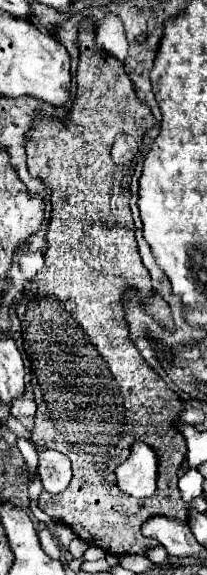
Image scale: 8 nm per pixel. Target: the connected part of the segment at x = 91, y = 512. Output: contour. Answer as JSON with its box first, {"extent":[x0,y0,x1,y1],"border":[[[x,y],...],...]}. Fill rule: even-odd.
{"extent":[17,19,189,557],"border":[[[85,19],[79,25],[79,51],[81,51],[81,57],[79,57],[79,71],[77,71],[77,95],[75,95],[73,107],[69,111],[69,117],[65,121],[63,119],[47,119],[47,117],[37,119],[33,131],[29,131],[29,135],[27,135],[29,139],[27,139],[27,147],[25,147],[27,149],[27,167],[29,167],[29,173],[31,173],[31,177],[41,179],[41,183],[45,185],[45,189],[51,195],[51,207],[53,207],[51,219],[49,219],[49,229],[47,229],[47,251],[43,255],[45,257],[45,267],[37,275],[37,279],[25,287],[25,299],[17,305],[17,315],[19,315],[21,325],[23,325],[23,349],[27,351],[29,361],[31,361],[31,377],[33,377],[31,383],[33,383],[33,393],[35,393],[35,403],[37,403],[35,429],[31,433],[31,439],[35,441],[35,445],[43,445],[47,449],[61,451],[63,455],[67,455],[71,459],[71,465],[73,465],[73,479],[71,479],[69,487],[57,499],[39,499],[39,509],[43,509],[53,519],[61,519],[67,527],[73,529],[73,533],[79,539],[83,539],[87,545],[101,547],[105,553],[111,553],[111,555],[117,555],[117,557],[125,555],[125,553],[147,555],[149,549],[153,549],[153,547],[159,545],[159,543],[153,543],[153,541],[151,543],[149,541],[141,541],[141,525],[147,519],[151,519],[155,515],[163,515],[163,517],[169,517],[169,519],[175,519],[175,521],[181,521],[181,523],[189,521],[189,509],[185,507],[185,501],[181,499],[181,493],[179,493],[179,487],[177,487],[177,481],[179,481],[177,469],[181,467],[183,457],[187,453],[187,443],[185,443],[181,431],[175,427],[175,423],[179,421],[181,409],[183,409],[181,397],[173,389],[169,389],[167,383],[161,377],[151,377],[149,363],[141,357],[139,351],[135,351],[133,341],[129,337],[129,325],[127,325],[123,303],[121,303],[123,293],[127,293],[129,289],[135,289],[135,291],[141,293],[143,303],[147,307],[147,313],[159,325],[163,325],[165,329],[175,329],[175,323],[173,323],[173,317],[171,317],[167,301],[163,301],[163,297],[157,295],[155,289],[153,289],[153,285],[151,285],[151,275],[149,275],[147,267],[141,261],[141,255],[139,255],[139,249],[137,249],[137,241],[135,241],[135,225],[133,225],[133,215],[131,215],[131,209],[129,209],[129,199],[131,199],[129,185],[131,185],[131,173],[135,171],[135,161],[131,161],[129,165],[117,165],[117,163],[113,163],[113,159],[111,159],[111,147],[113,147],[113,143],[115,143],[115,139],[119,135],[133,135],[133,137],[139,139],[139,143],[143,143],[143,139],[147,137],[147,133],[155,125],[155,117],[151,115],[151,111],[149,111],[147,105],[139,103],[137,93],[135,93],[135,89],[133,89],[133,85],[129,81],[129,75],[123,69],[123,63],[119,63],[115,57],[111,57],[111,55],[107,55],[107,53],[103,53],[103,51],[97,49],[97,45],[95,45],[95,27],[93,27],[91,19]],[[133,441],[147,443],[151,449],[155,449],[157,459],[159,459],[157,491],[155,491],[153,497],[139,499],[139,501],[135,497],[129,497],[127,493],[121,493],[121,489],[117,489],[117,481],[115,481],[115,469],[129,457]]]}

